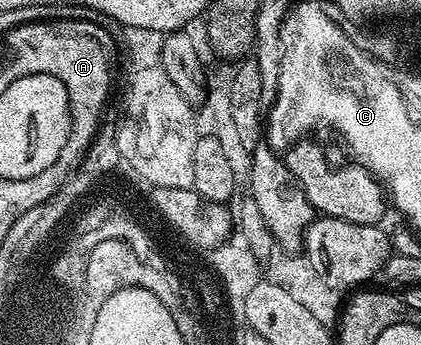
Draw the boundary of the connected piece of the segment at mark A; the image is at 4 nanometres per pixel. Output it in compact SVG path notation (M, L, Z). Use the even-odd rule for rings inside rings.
M34 24L34 32L26 32L22 38L22 46L18 50L20 58L16 58L16 70L20 70L23 78L31 74L49 74L62 84L68 93L68 110L72 114L72 130L68 133L66 144L54 160L52 170L57 166L64 166L64 173L60 178L69 178L79 168L84 156L88 153L90 144L102 127L102 119L98 116L98 108L109 105L108 97L112 94L112 80L114 70L106 70L104 56L96 48L94 42L80 40L80 38L60 38L43 30L39 24ZM22 46L32 46L32 54L40 54L40 58L24 58Z

